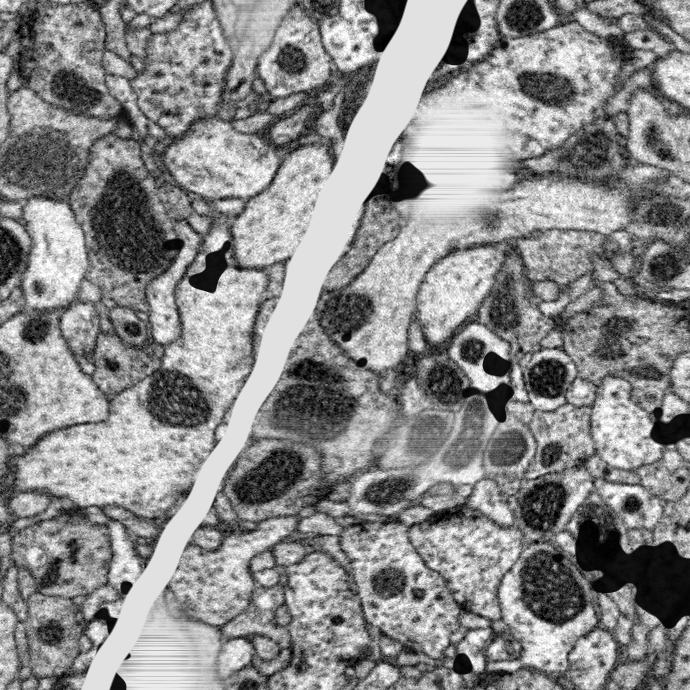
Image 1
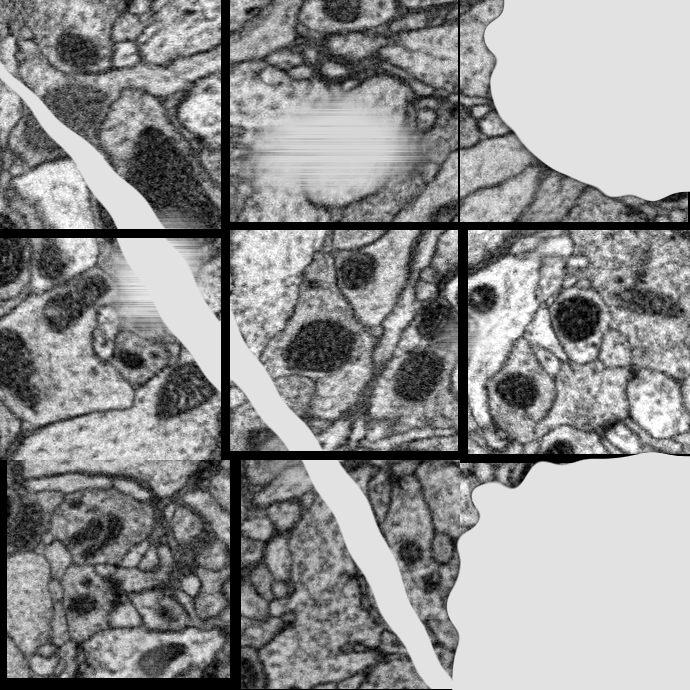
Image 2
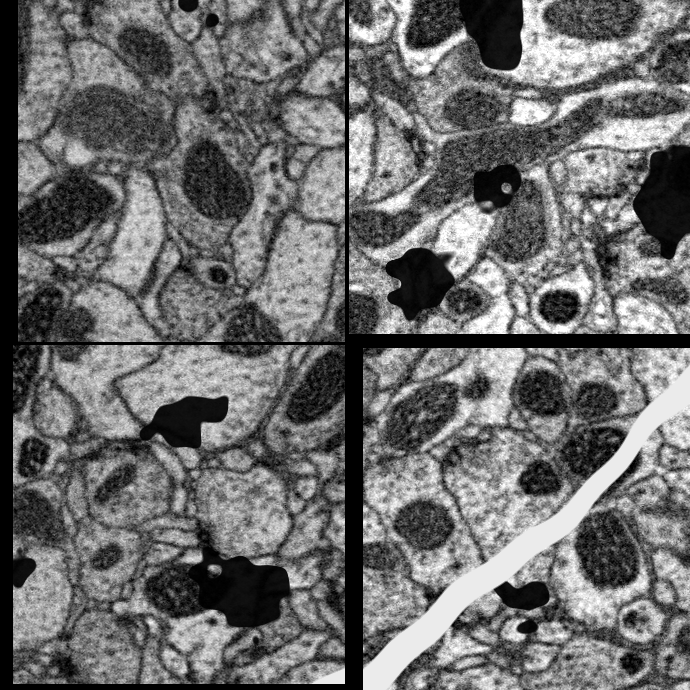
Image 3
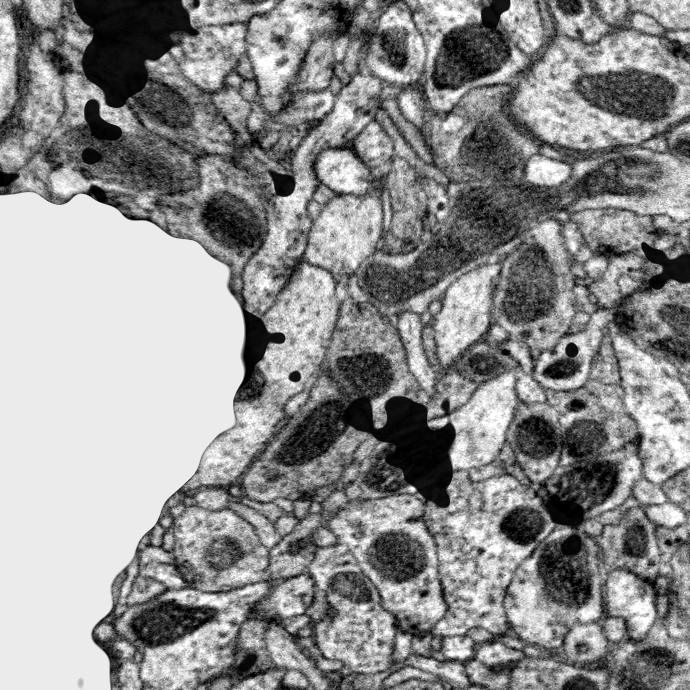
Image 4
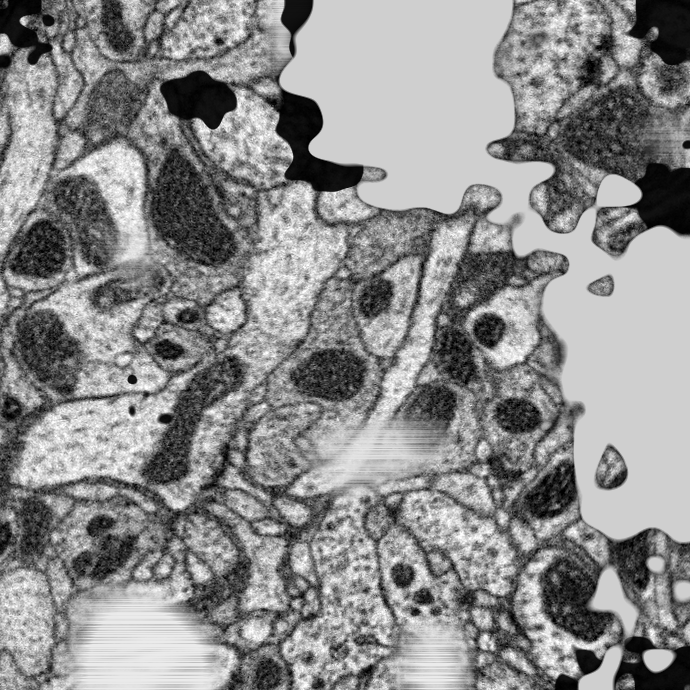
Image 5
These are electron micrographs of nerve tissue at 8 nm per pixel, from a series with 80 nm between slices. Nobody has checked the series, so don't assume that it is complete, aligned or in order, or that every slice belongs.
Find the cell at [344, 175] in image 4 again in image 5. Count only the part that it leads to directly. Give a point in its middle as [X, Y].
[242, 134]

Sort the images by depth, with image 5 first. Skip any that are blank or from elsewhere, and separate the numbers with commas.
5, 2, 1, 3, 4

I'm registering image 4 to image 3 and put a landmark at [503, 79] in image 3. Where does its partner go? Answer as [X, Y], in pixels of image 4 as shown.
[517, 132]

